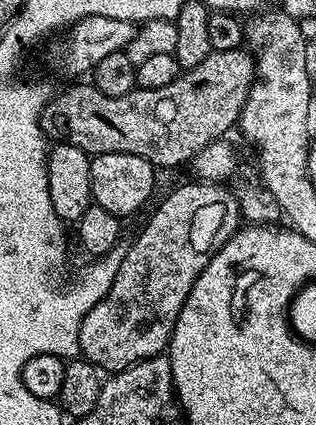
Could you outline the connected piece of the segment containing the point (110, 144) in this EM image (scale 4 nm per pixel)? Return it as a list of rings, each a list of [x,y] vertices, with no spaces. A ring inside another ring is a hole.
[[[238,47],[213,51],[201,65],[186,68],[169,85],[161,89],[136,87],[134,91],[121,97],[109,97],[101,93],[90,82],[79,81],[76,87],[67,87],[48,98],[43,110],[39,113],[39,124],[44,136],[51,141],[62,141],[81,149],[92,157],[105,153],[133,153],[145,157],[156,169],[162,167],[179,167],[188,164],[205,145],[219,141],[230,127],[234,128],[239,121],[239,114],[247,100],[249,89],[255,80],[255,56],[250,50]]]

